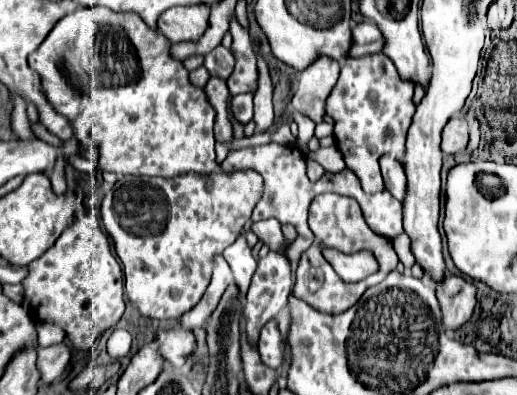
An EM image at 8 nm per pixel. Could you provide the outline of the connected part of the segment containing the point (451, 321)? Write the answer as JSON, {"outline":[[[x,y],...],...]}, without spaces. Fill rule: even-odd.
{"outline":[[[446,273],[444,279],[436,281],[434,285],[436,285],[436,297],[438,297],[440,307],[442,307],[446,329],[458,331],[472,317],[472,311],[474,311],[474,305],[476,305],[476,287],[470,281],[464,281],[462,277],[456,277],[456,275],[450,275],[450,273]]]}

